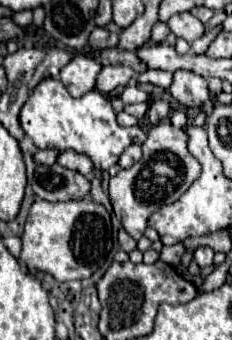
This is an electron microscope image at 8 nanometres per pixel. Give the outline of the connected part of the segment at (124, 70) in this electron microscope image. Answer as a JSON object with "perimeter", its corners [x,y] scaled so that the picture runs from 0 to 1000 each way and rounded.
{"perimeter":[[[534,188],[440,194],[414,235],[414,265],[440,276],[466,276],[509,253],[543,253],[569,229],[578,229],[578,206],[560,194],[534,194]]]}

